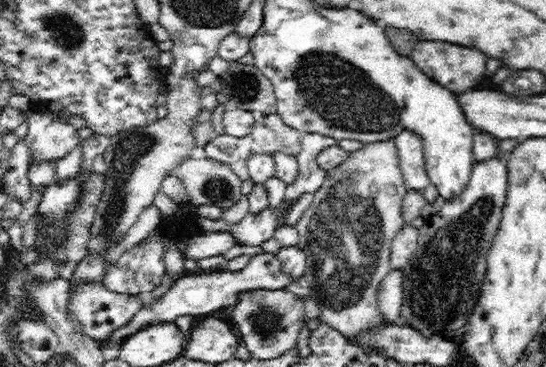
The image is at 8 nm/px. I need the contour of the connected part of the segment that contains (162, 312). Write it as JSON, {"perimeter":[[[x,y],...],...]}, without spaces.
{"perimeter":[[[259,253],[255,257],[251,257],[247,265],[239,271],[230,272],[222,269],[219,272],[211,272],[210,274],[184,274],[174,278],[172,286],[160,298],[155,299],[151,305],[143,306],[123,327],[116,329],[109,338],[100,341],[100,346],[105,341],[115,341],[115,343],[123,343],[127,337],[135,335],[141,329],[147,329],[149,325],[157,325],[157,323],[171,323],[177,317],[189,315],[194,318],[197,315],[210,315],[213,311],[222,307],[231,307],[239,301],[239,292],[253,291],[253,289],[269,289],[271,291],[284,289],[295,281],[292,277],[285,275],[279,266],[282,263],[277,259],[274,253]]]}

